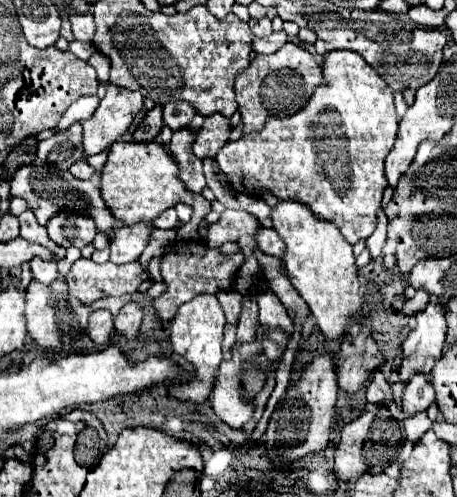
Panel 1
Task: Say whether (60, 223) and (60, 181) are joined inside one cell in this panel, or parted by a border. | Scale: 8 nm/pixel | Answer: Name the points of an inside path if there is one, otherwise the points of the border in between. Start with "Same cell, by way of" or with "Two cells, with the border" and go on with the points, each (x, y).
Two cells, with the border (45, 226), (57, 212), (78, 211), (90, 214), (93, 220), (95, 220), (99, 232)

